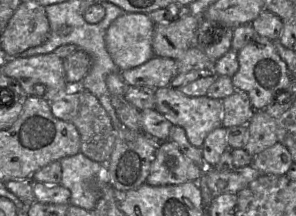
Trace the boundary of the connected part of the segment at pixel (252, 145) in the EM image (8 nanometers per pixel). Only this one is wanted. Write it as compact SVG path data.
M264 110L254 112L247 128L248 139L244 149L251 156L257 155L278 142L276 119L269 116Z

